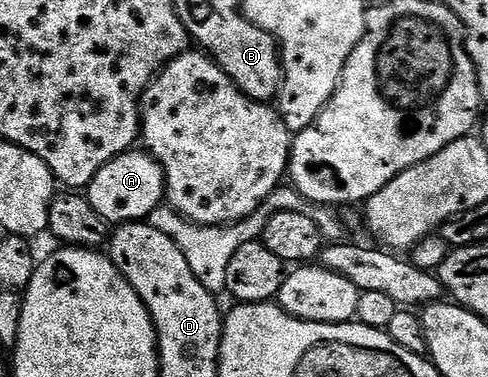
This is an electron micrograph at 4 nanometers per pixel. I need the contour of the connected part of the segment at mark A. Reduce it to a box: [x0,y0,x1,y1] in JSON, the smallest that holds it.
[86,148,165,224]

